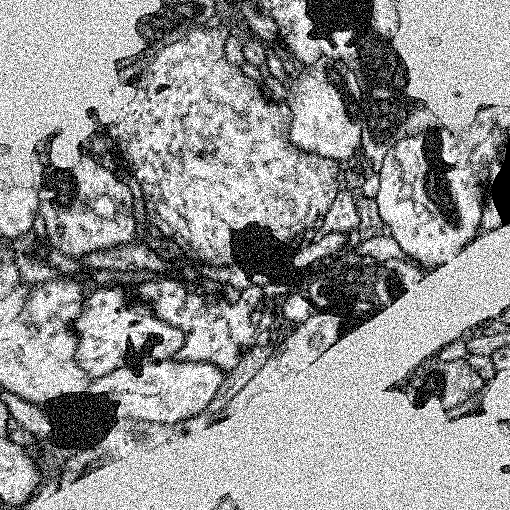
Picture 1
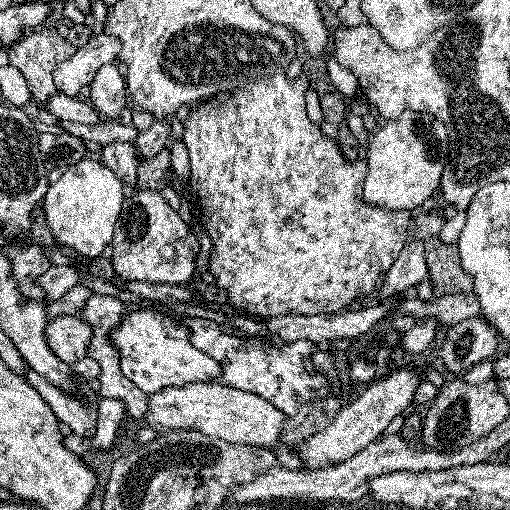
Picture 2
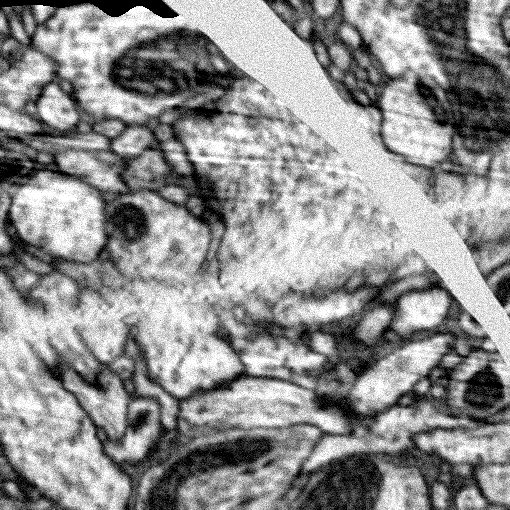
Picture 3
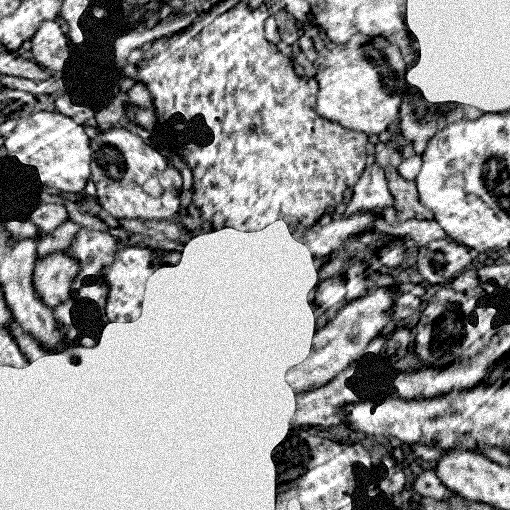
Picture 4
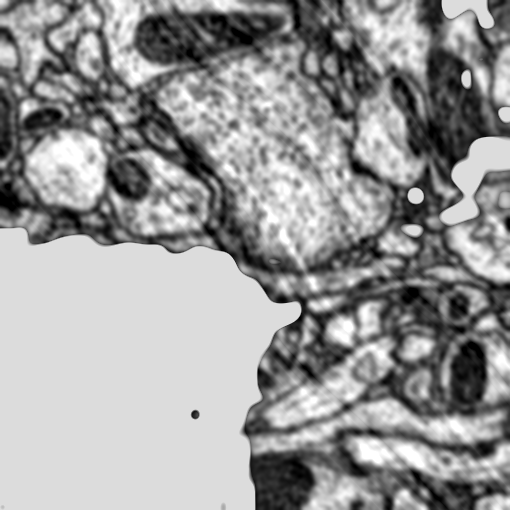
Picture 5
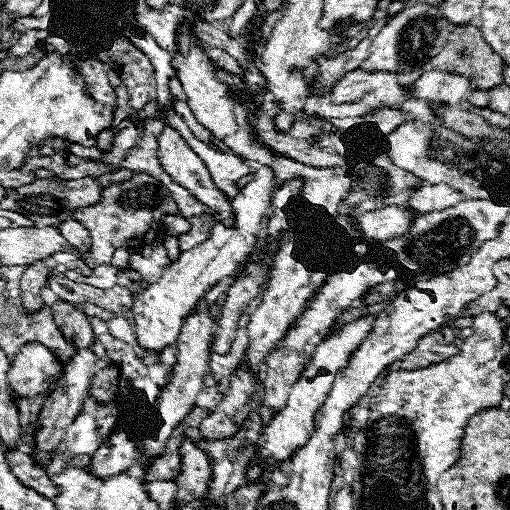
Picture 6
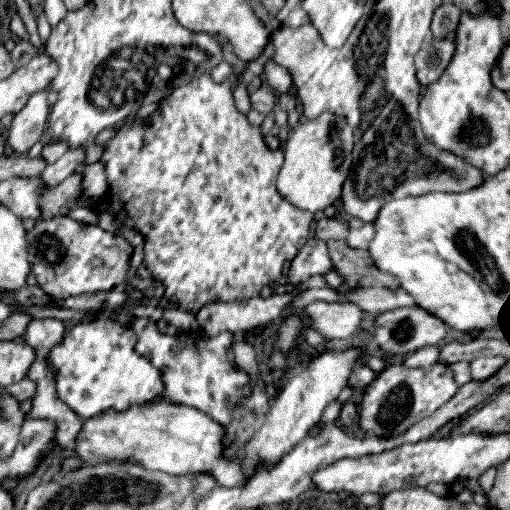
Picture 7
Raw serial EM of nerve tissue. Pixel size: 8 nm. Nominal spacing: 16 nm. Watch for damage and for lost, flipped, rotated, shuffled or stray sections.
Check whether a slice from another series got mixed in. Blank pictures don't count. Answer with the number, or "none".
6

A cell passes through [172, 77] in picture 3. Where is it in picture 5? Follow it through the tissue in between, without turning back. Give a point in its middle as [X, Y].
[157, 18]

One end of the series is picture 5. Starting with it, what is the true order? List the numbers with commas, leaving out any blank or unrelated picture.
5, 1, 4, 2, 7, 3

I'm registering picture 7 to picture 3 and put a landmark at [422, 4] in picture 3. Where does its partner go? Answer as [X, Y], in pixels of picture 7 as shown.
[354, 43]

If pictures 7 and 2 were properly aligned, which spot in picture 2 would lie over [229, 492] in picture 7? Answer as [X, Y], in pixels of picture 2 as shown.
[292, 476]

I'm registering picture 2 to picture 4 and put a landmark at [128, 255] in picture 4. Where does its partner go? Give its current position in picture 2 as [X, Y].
[137, 318]

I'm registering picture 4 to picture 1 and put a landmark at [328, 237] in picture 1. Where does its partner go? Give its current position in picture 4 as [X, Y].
[360, 213]

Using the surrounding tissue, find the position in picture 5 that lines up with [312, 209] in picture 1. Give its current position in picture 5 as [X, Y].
[362, 229]

